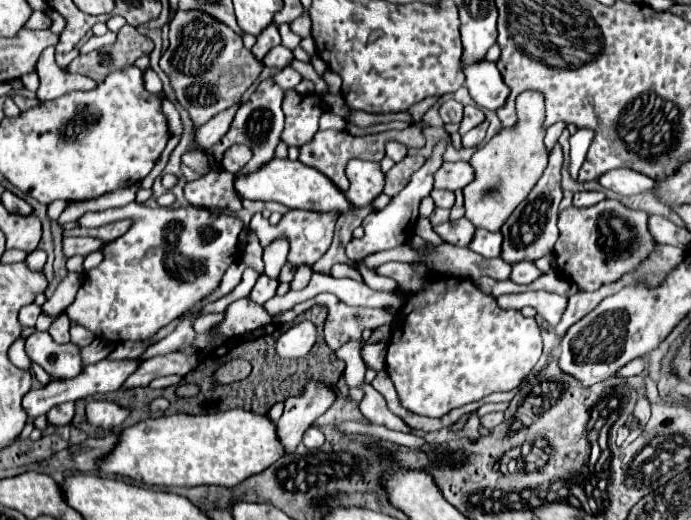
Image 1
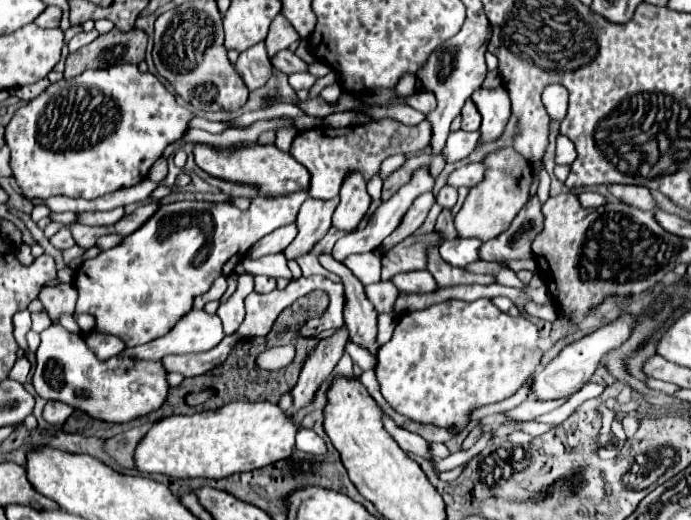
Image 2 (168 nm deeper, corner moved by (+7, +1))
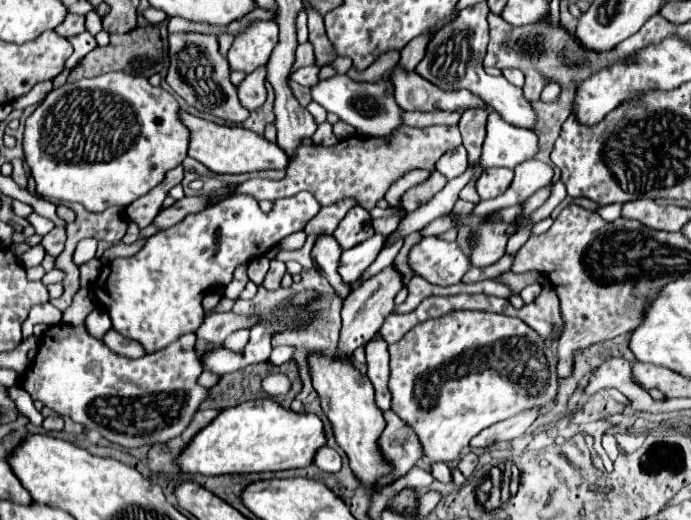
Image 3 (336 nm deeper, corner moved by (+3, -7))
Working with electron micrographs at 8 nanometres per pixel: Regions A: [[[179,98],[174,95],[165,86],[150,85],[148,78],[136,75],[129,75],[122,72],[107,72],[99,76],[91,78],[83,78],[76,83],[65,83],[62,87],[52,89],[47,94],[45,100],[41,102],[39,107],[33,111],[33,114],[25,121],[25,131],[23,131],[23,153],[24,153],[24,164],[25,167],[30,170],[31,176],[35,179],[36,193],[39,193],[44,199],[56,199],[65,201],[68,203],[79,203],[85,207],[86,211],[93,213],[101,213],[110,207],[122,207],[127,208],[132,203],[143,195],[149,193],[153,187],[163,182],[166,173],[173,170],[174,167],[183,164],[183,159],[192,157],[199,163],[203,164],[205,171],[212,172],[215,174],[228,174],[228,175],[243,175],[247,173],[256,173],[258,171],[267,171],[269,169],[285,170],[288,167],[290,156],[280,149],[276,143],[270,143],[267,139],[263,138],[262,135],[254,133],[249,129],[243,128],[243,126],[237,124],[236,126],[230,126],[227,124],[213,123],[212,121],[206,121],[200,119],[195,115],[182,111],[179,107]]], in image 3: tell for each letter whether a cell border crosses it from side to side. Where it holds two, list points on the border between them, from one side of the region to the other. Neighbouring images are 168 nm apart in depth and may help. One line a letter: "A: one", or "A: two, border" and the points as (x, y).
A: two, border (183, 113), (180, 118), (190, 133), (187, 147), (188, 154)

